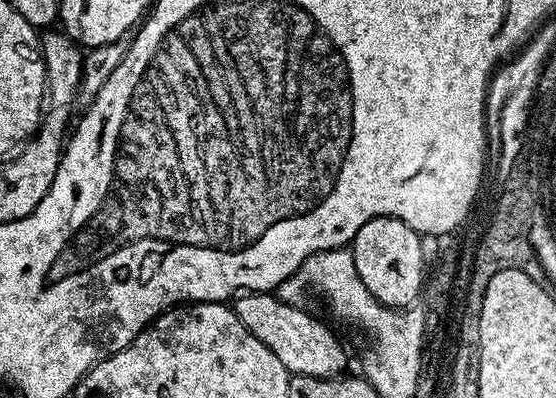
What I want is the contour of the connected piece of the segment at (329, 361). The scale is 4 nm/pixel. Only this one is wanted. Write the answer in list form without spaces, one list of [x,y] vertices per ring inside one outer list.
[[[243,292],[234,299],[235,315],[285,364],[288,375],[304,374],[314,378],[333,378],[344,373],[347,366],[347,350],[335,339],[330,328],[295,302],[285,302],[271,292]]]

